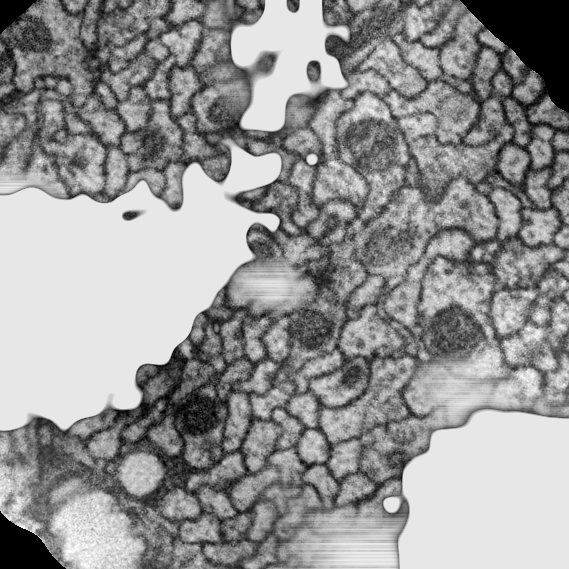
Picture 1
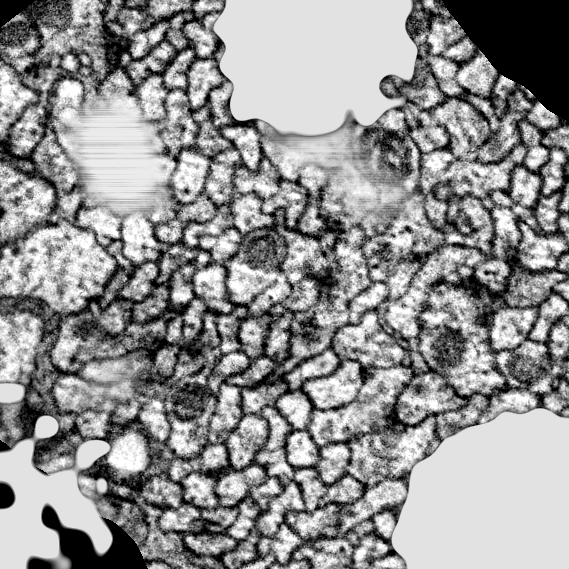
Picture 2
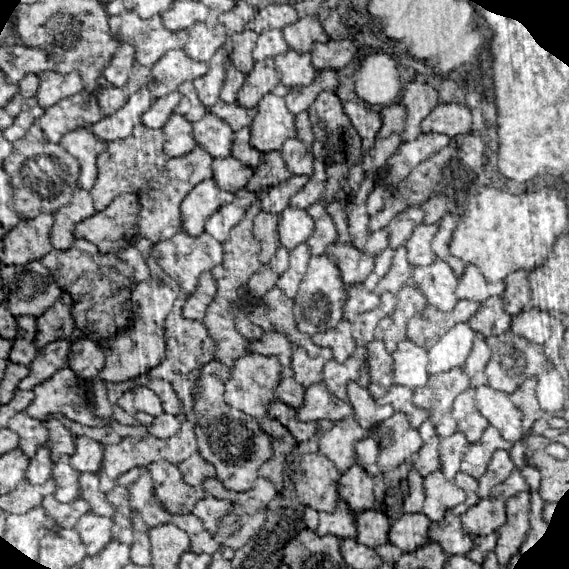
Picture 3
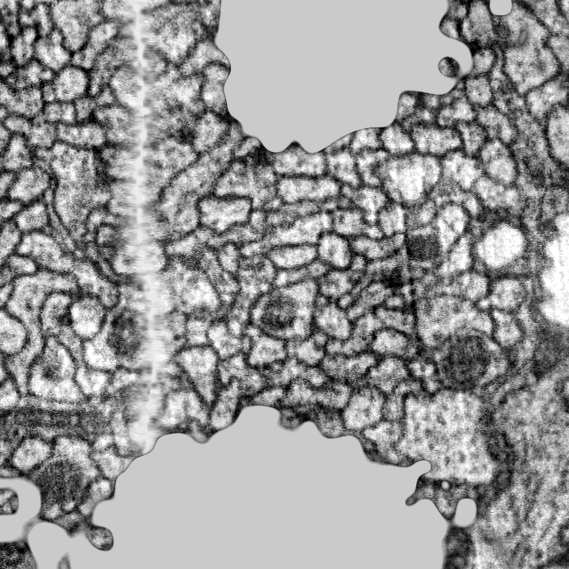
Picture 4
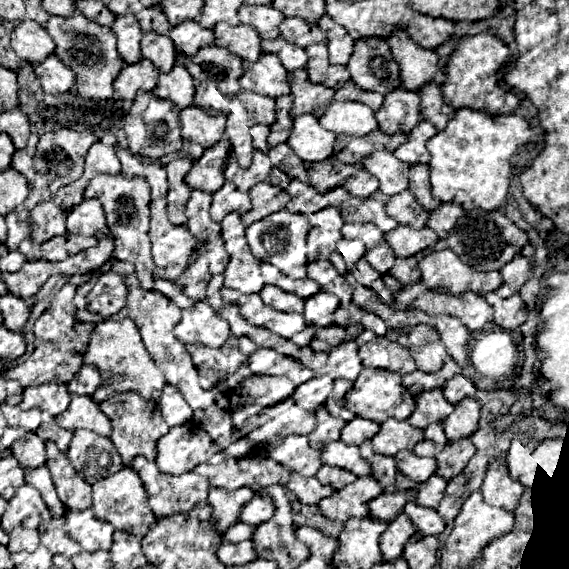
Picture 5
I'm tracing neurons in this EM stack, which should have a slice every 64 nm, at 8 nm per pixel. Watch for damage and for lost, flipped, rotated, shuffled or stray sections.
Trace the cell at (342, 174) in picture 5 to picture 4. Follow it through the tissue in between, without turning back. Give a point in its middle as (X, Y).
(303, 399)

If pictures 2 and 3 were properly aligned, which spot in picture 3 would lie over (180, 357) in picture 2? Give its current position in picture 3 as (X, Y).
(359, 182)

